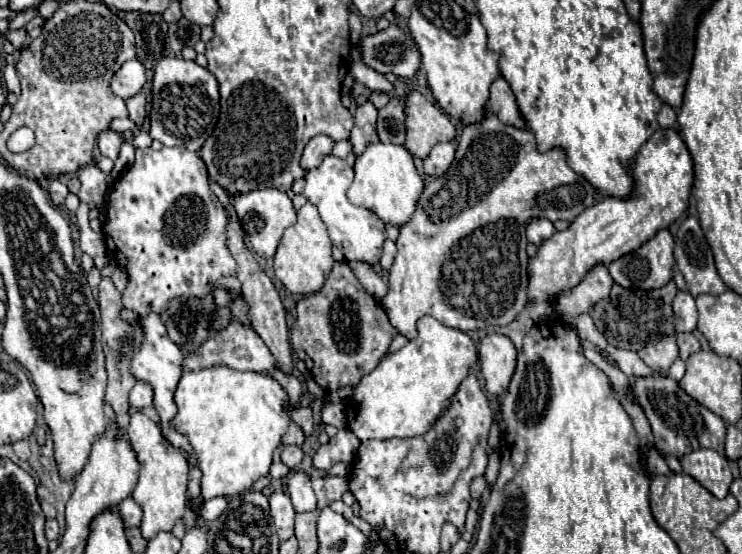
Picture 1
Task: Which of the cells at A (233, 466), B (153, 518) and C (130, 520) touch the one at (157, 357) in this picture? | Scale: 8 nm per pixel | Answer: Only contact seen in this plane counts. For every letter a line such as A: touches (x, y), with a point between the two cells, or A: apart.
A: touches (185, 437)
B: touches (187, 485)
C: apart

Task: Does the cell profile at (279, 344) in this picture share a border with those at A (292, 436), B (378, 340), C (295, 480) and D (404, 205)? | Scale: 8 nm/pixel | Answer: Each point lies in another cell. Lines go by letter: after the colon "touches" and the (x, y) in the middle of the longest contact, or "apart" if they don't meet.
A: apart
B: touches (289, 338)
C: apart
D: apart

